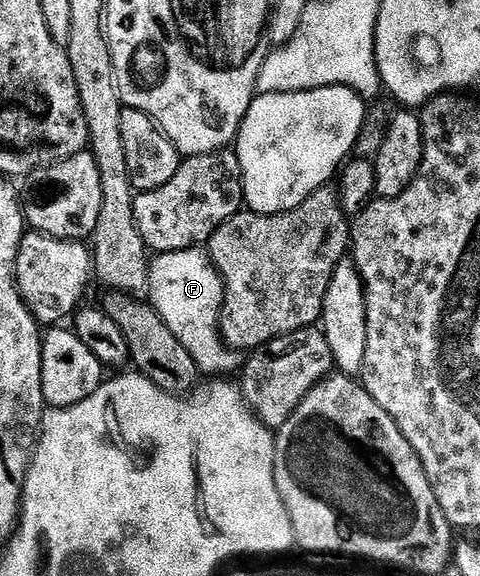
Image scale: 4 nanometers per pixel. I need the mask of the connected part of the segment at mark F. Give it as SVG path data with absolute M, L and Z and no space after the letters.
M204 246L191 247L189 250L158 252L149 263L150 281L147 295L150 306L160 315L164 323L185 347L200 374L205 377L215 377L217 373L238 372L245 363L242 352L227 346L220 332L220 316L225 299L225 284L221 274L212 264L208 248Z

